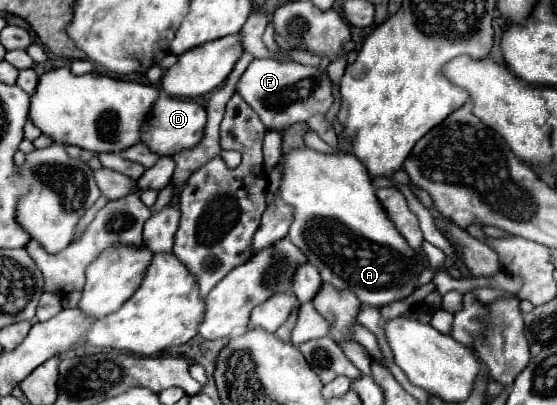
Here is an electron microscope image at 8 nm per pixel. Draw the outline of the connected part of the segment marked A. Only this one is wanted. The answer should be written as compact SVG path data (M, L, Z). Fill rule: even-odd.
M308 147L286 155L280 197L296 209L288 233L290 241L318 267L324 283L338 291L354 291L360 303L382 309L418 289L418 279L428 267L428 259L422 251L410 249L406 239L398 235L374 191L376 187L356 155L324 155Z

